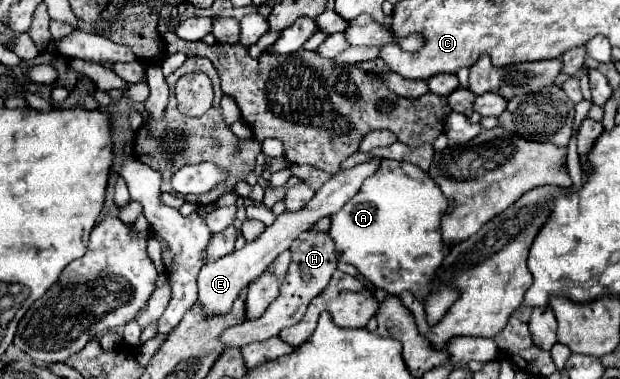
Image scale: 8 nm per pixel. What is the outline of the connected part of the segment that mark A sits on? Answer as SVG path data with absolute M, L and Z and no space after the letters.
M385 160L379 172L365 180L361 190L335 214L331 214L329 236L335 242L335 252L341 262L353 264L365 278L369 278L379 288L385 288L389 294L403 292L405 288L413 288L421 292L421 288L429 286L433 280L433 272L441 266L441 260L447 256L449 248L441 244L441 212L445 212L445 196L437 184L415 164Z

